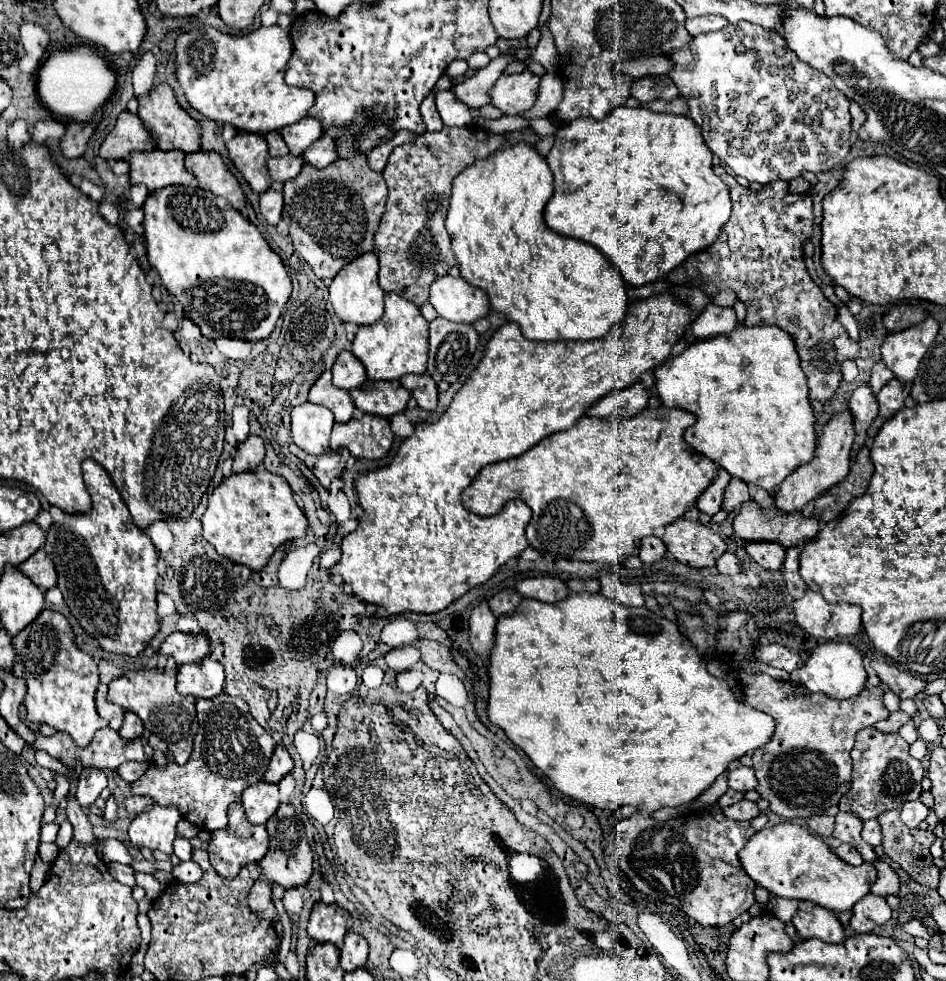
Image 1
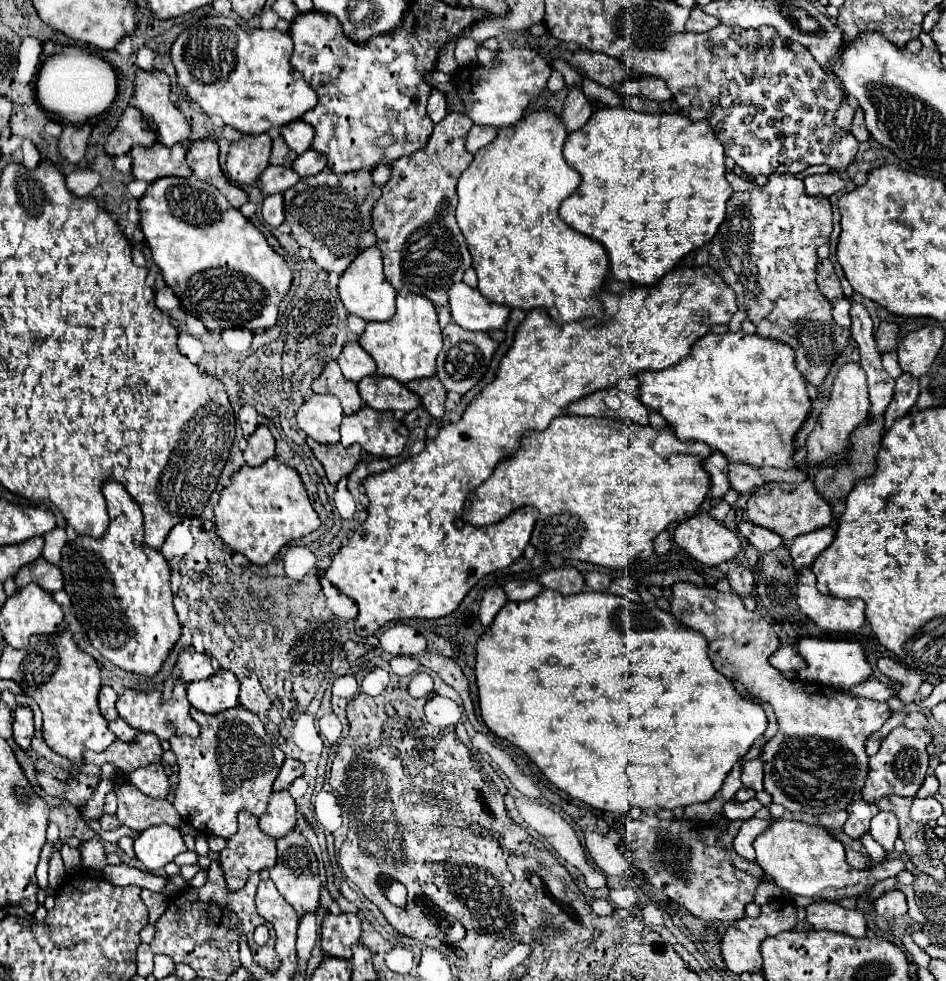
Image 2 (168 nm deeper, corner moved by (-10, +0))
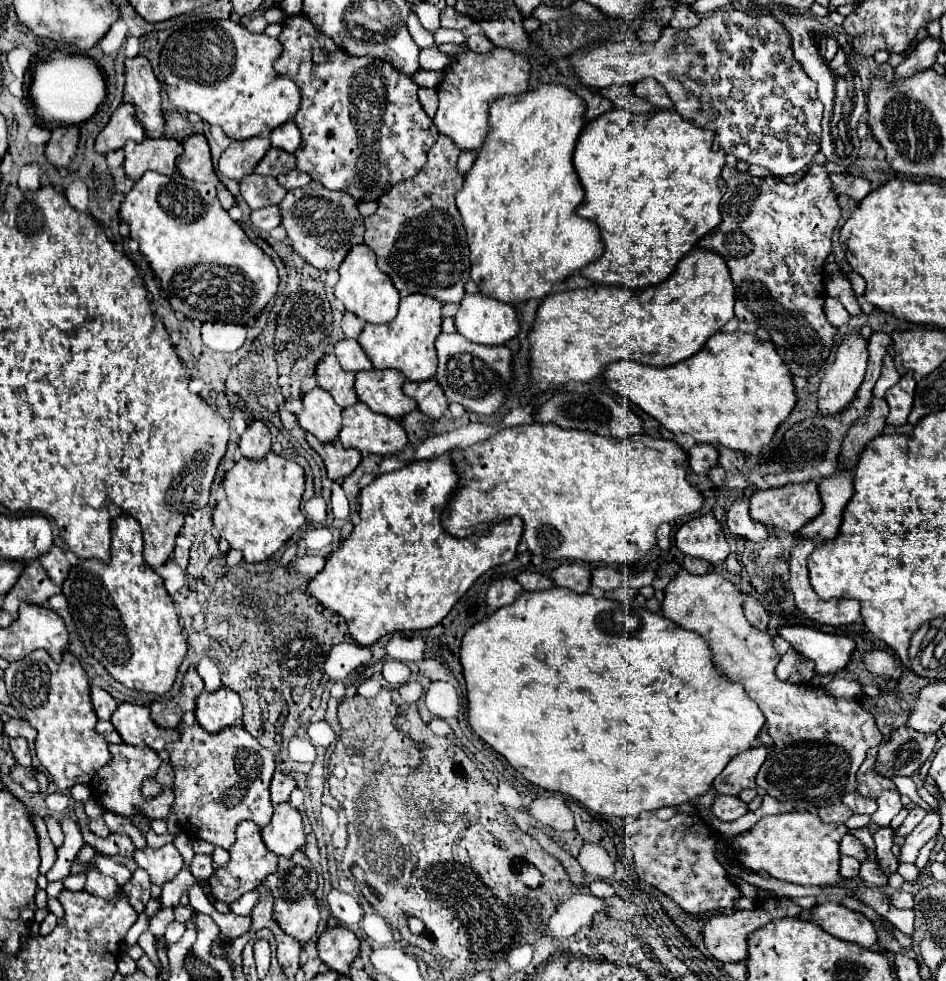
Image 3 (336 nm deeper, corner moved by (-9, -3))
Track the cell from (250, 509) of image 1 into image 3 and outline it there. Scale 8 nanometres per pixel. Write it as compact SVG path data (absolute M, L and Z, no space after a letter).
M273 452L261 462L249 458L235 462L225 474L223 490L225 496L213 510L213 522L231 548L243 552L247 562L263 562L271 558L307 522L301 512L301 496L305 490L303 468Z

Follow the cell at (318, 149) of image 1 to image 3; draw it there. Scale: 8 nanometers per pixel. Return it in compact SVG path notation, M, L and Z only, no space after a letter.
M293 170L293 172L287 172L285 176L277 176L277 180L279 180L287 190L293 190L293 188L307 186L313 178L307 176L305 172L297 172L297 170Z

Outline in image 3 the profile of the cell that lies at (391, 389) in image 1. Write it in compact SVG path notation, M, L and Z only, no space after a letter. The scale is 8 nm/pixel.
M369 370L357 374L355 390L359 400L373 412L401 418L417 408L415 400L405 396L403 384L405 376L397 370Z

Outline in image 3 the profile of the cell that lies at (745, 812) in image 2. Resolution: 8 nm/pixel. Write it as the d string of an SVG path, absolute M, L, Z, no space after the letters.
M717 796L711 810L719 820L733 822L747 814L747 804L739 796Z

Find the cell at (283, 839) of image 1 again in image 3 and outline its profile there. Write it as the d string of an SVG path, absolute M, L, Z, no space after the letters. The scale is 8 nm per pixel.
M297 850L291 858L279 856L277 872L273 872L267 882L271 886L271 892L275 896L275 916L285 932L289 932L293 938L297 938L301 944L305 944L317 930L319 924L319 906L315 898L317 890L317 872L309 870L309 858Z

